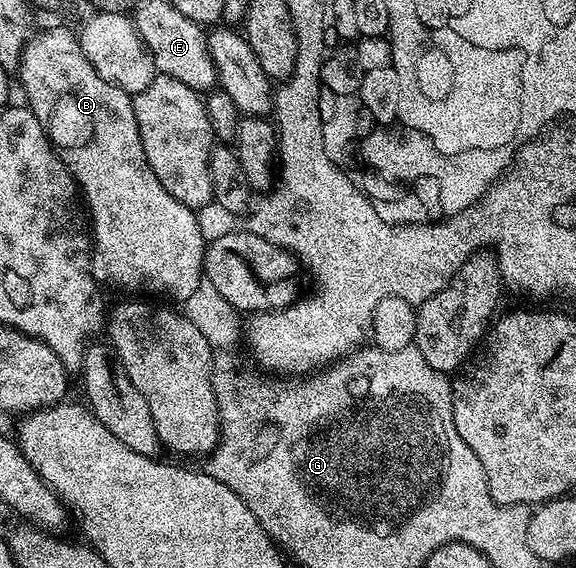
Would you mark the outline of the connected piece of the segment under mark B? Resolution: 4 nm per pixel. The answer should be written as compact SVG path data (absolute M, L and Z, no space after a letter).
M66 30L35 33L22 51L16 73L22 81L29 110L37 116L51 143L60 151L62 163L69 166L84 199L88 226L92 231L90 274L95 283L103 287L119 286L122 290L167 294L178 300L192 296L204 280L207 243L200 232L197 213L172 197L152 172L144 156L133 97L101 78L84 56L81 41Z

